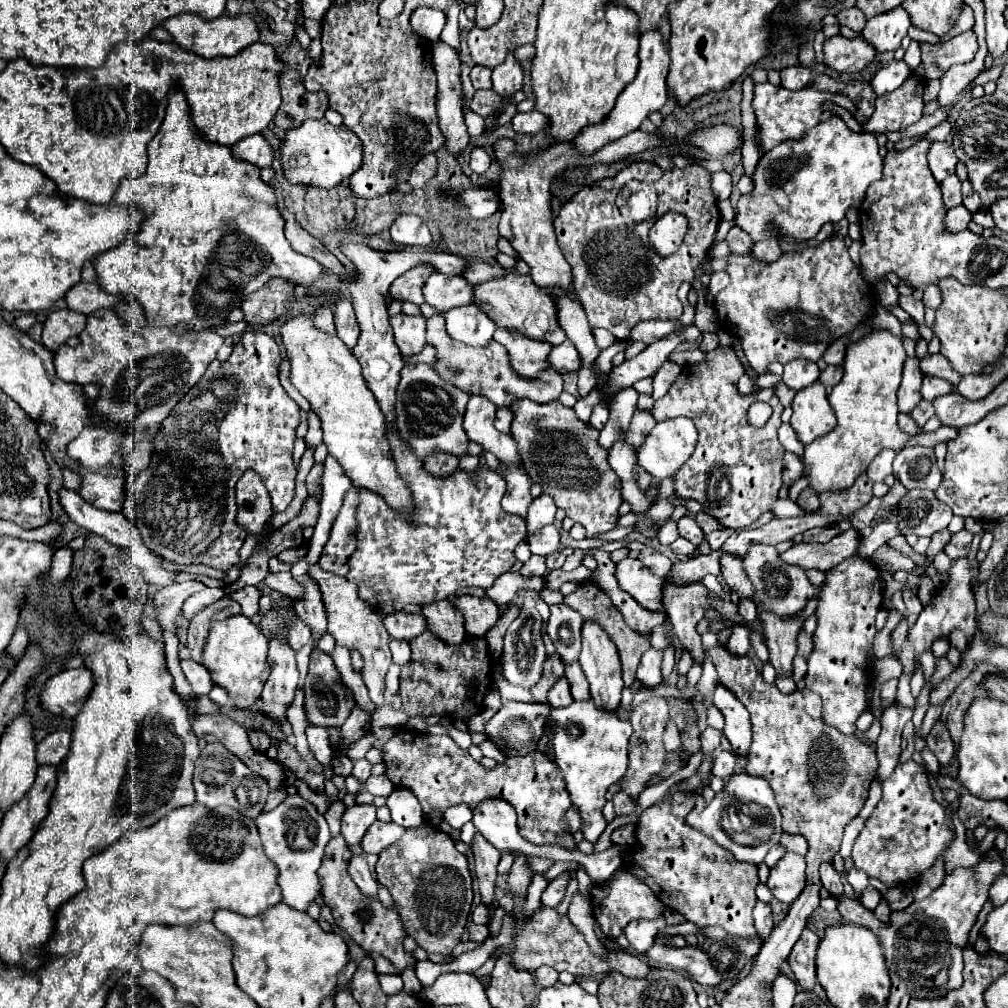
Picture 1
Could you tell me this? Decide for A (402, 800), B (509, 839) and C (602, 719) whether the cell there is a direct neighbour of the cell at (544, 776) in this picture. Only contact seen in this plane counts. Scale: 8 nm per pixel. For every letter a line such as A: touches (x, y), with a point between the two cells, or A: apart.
A: touches (416, 797)
B: touches (518, 824)
C: touches (564, 783)

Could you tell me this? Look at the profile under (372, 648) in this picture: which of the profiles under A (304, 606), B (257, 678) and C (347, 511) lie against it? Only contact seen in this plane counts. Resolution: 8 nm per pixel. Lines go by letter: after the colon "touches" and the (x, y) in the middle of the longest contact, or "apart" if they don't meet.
A: touches (323, 606)
B: apart
C: touches (334, 574)

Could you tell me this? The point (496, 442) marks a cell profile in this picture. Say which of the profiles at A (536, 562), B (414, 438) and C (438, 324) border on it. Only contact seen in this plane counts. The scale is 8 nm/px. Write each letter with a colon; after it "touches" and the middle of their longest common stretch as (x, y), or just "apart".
A: apart
B: touches (463, 419)
C: touches (488, 399)

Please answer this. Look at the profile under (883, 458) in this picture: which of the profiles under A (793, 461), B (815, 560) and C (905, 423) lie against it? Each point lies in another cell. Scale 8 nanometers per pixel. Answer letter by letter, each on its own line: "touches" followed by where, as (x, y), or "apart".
A: apart
B: apart
C: apart

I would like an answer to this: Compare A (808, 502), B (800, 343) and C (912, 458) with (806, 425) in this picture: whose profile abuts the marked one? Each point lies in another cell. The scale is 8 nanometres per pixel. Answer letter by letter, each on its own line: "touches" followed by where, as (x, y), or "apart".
A: apart
B: apart
C: apart

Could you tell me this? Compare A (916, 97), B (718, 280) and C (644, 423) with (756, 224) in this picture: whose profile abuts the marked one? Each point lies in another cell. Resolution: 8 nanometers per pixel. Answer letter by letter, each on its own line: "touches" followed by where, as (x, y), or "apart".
A: touches (870, 132)
B: apart
C: apart

